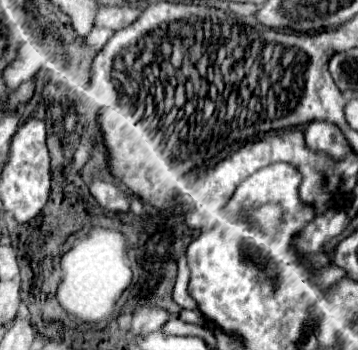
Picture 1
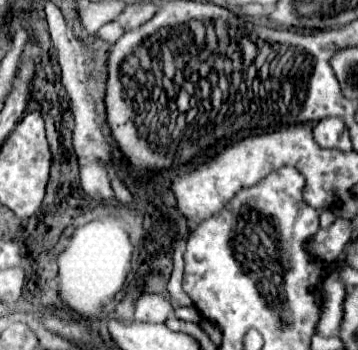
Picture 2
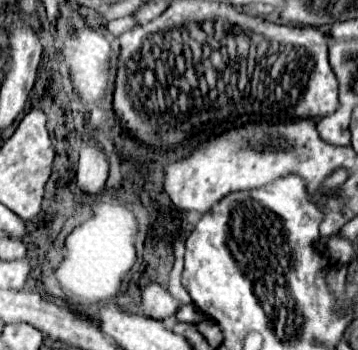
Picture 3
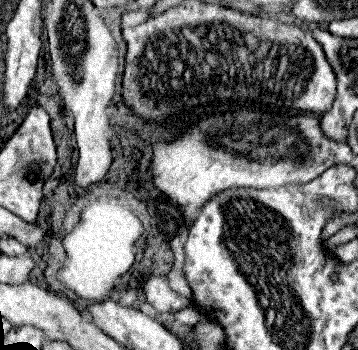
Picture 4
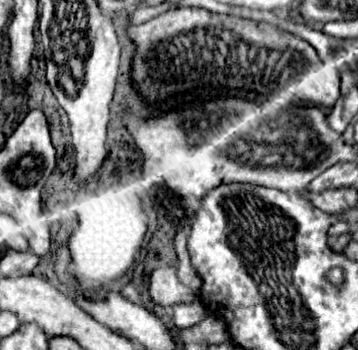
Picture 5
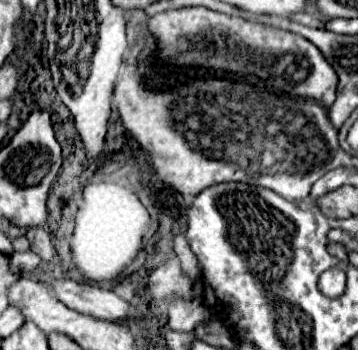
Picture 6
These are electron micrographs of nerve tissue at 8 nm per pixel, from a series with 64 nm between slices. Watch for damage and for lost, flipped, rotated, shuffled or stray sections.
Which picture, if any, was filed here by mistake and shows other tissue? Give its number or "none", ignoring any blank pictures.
none

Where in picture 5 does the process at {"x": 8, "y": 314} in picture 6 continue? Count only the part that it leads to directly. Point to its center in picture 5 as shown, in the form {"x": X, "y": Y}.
{"x": 6, "y": 324}

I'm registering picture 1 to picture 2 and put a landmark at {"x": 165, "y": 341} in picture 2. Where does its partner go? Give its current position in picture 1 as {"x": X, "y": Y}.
{"x": 168, "y": 344}

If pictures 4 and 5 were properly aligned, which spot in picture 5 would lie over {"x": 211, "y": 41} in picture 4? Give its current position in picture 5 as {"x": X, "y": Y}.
{"x": 207, "y": 43}

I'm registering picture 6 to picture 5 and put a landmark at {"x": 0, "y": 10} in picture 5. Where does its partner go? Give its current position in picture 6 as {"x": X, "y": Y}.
{"x": 4, "y": 8}

